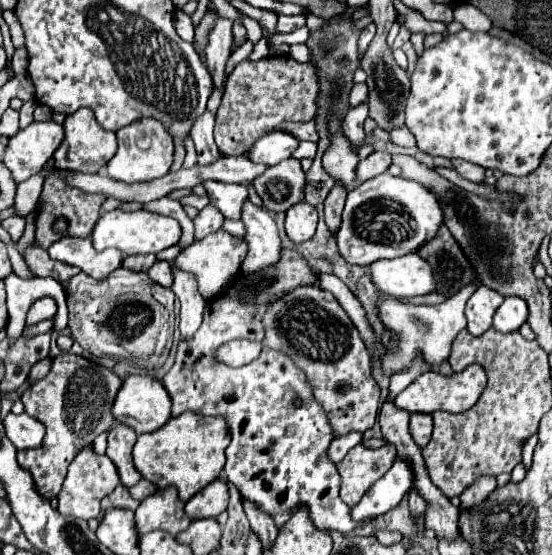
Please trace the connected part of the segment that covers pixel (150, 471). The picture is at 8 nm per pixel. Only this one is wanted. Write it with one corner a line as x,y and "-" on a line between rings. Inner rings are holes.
184,412
168,420
160,430
138,436
134,446
134,466
142,478
150,480
158,488
176,486
180,500
188,502
194,494
220,476
224,468
224,450
228,444
230,428
224,418

